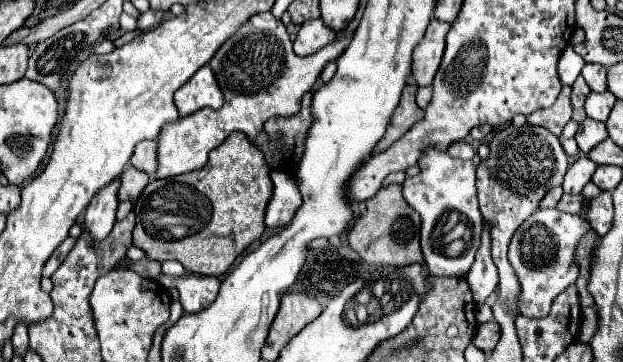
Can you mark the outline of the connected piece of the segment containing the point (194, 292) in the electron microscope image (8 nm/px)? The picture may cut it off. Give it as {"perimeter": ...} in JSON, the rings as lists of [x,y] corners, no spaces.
{"perimeter":[[[187,275],[187,277],[159,277],[159,283],[165,287],[177,287],[179,289],[179,301],[183,303],[183,309],[187,313],[199,313],[199,309],[207,309],[211,301],[215,301],[219,291],[219,279],[217,277],[199,277],[199,275]]]}

